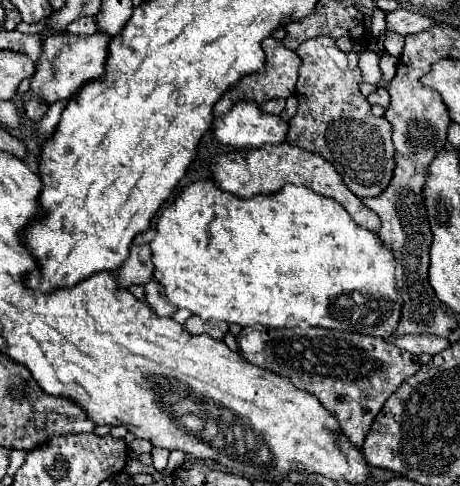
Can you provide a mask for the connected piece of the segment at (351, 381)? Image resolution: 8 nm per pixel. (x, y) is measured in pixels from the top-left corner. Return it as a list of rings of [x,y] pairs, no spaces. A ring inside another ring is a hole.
[[[322,327],[276,329],[274,337],[268,339],[260,353],[242,353],[242,357],[252,365],[266,367],[282,377],[288,377],[298,389],[316,395],[320,403],[336,415],[342,433],[356,447],[362,447],[364,437],[384,401],[400,387],[404,379],[420,369],[418,357],[414,359],[408,351],[402,351],[380,337],[340,333]]]

